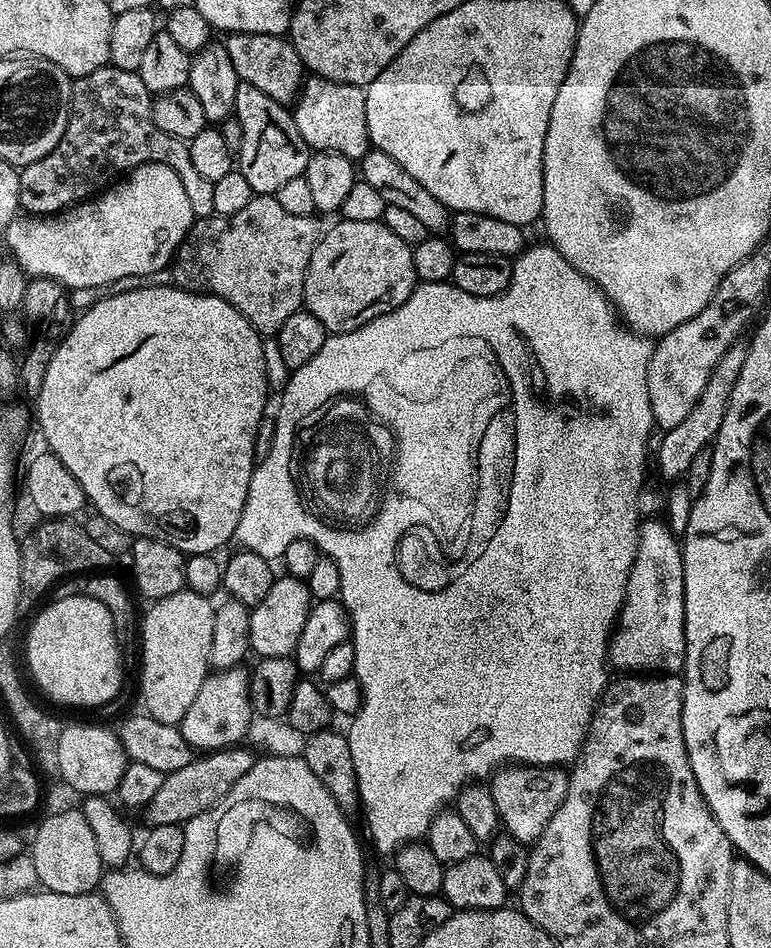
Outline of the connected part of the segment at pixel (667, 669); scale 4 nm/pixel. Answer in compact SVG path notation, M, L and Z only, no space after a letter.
M645 519L640 526L640 543L636 546L636 557L628 575L624 604L608 642L608 660L613 669L628 668L624 670L636 674L659 670L668 674L679 669L684 662L688 646L684 637L684 553L677 533L661 520Z

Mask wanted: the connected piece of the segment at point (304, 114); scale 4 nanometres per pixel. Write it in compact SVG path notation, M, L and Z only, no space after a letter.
M309 75L294 104L296 125L309 149L318 152L337 152L347 160L359 162L370 150L366 116L365 89L359 84L343 84Z

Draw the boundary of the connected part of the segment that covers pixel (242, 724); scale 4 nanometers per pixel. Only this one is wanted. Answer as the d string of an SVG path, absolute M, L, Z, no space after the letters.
M243 666L225 668L219 675L216 677L216 674L209 674L206 677L202 682L202 690L198 690L198 698L190 702L190 710L186 710L178 725L186 744L196 750L221 750L235 745L247 737L248 727L254 717L252 700L248 697L252 688L248 685L247 670Z

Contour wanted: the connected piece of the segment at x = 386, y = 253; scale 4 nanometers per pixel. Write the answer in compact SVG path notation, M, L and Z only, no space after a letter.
M341 219L339 223L321 235L310 258L304 283L303 307L314 313L332 334L361 328L366 322L402 306L418 286L412 248L394 230L378 220L366 222Z

